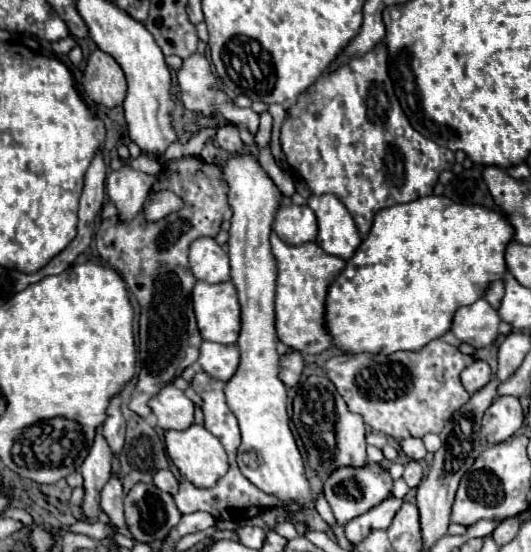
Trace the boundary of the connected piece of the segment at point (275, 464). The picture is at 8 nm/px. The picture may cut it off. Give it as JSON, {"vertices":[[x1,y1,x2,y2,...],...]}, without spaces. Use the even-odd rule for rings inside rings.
{"vertices":[[252,153,234,155,220,163,222,167,222,181,228,185,228,205,232,209,230,219,230,239,228,239,228,255,230,255,230,275,232,283,238,291,240,301,240,319,242,329,238,337,238,349,240,349,240,365,230,381,226,381,224,393,226,403,230,411,236,415,242,431,242,445,238,447,238,467,242,475,254,483,264,493,272,493,282,501,292,501,284,509,298,509,298,507,310,507,310,489,308,479,304,473,304,461,296,447,296,441,290,431,290,419,286,411,286,385,278,379,278,359,276,353,276,329,274,329,274,289,276,289,276,259,272,255,270,247,270,231,274,223,274,215,282,201,282,191,276,187,276,183,270,179,270,175,262,169,258,159]]}

